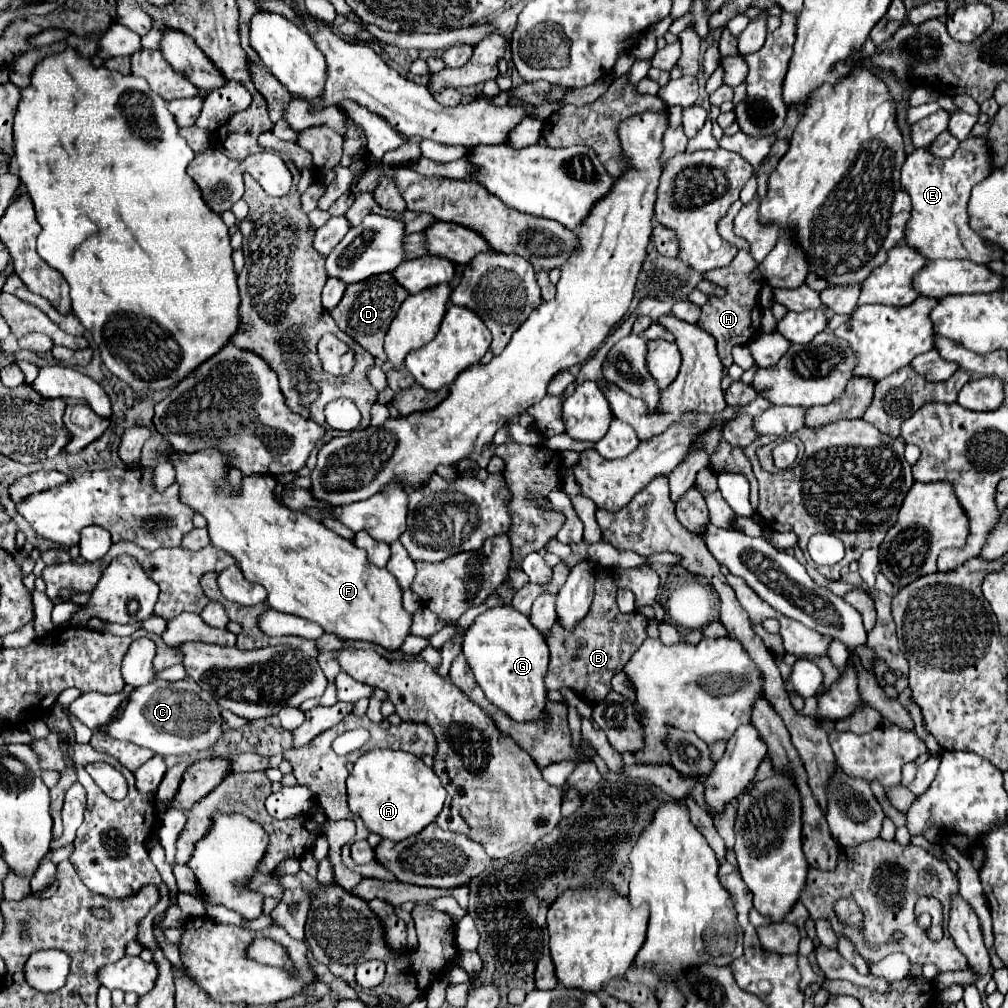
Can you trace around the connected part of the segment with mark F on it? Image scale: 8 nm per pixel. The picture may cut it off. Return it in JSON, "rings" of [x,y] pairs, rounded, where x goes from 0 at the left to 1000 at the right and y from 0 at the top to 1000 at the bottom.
{"rings":[[[196,446],[196,448],[192,448],[192,450],[185,450],[185,448],[181,448],[181,450],[167,450],[167,456],[171,458],[171,462],[173,462],[173,466],[175,466],[175,478],[177,478],[177,482],[179,482],[179,498],[183,498],[183,500],[188,502],[192,508],[196,508],[196,510],[200,510],[200,512],[204,514],[204,518],[206,518],[204,524],[206,524],[210,542],[214,542],[214,544],[222,546],[224,550],[228,550],[228,552],[234,556],[236,563],[240,565],[240,569],[244,571],[246,577],[258,579],[258,581],[262,581],[262,583],[266,585],[266,599],[268,599],[272,605],[276,605],[276,607],[286,607],[286,609],[304,613],[304,615],[308,615],[308,617],[313,617],[313,619],[317,619],[317,621],[321,623],[321,627],[333,629],[333,631],[343,633],[343,635],[367,635],[367,637],[377,639],[377,641],[381,641],[381,643],[385,643],[385,645],[395,645],[395,643],[397,643],[397,639],[401,637],[401,633],[407,629],[407,615],[409,615],[409,609],[405,609],[405,607],[399,603],[399,585],[397,585],[393,573],[391,573],[383,563],[375,563],[375,562],[371,562],[369,558],[365,558],[363,546],[353,544],[347,536],[343,536],[343,534],[339,534],[337,530],[333,530],[331,526],[323,524],[319,518],[315,518],[315,516],[312,516],[312,514],[308,514],[308,512],[304,512],[304,510],[300,510],[300,508],[294,508],[294,506],[284,504],[284,502],[274,494],[274,490],[272,490],[274,474],[270,474],[270,472],[258,472],[258,470],[240,472],[238,484],[232,486],[232,484],[228,482],[228,478],[226,478],[226,468],[228,468],[230,460],[228,460],[228,456],[224,454],[224,450],[220,450],[220,448],[216,448],[216,446]]]}

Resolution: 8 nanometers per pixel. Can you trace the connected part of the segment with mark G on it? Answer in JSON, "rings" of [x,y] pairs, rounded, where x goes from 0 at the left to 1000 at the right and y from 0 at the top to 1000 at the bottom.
{"rings":[[[492,601],[476,609],[460,629],[458,647],[472,671],[472,677],[492,702],[512,716],[538,714],[542,720],[546,718],[542,706],[544,685],[540,681],[546,647],[540,631],[526,619],[524,611],[514,609],[508,601]]]}

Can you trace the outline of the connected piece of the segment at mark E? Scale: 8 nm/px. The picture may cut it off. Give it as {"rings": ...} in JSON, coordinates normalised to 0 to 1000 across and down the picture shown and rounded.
{"rings":[[[960,135],[952,141],[944,157],[925,155],[921,147],[909,147],[905,153],[901,153],[895,165],[895,187],[905,198],[905,214],[897,230],[899,242],[911,248],[919,258],[950,256],[980,262],[984,256],[994,256],[996,250],[990,244],[984,246],[980,238],[962,228],[958,210],[962,188],[982,171],[982,153],[976,137]]]}

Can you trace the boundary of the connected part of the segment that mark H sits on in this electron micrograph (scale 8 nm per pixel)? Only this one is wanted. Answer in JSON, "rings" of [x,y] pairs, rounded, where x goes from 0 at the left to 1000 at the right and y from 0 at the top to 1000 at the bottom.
{"rings":[[[734,248],[730,252],[730,256],[726,258],[724,264],[720,266],[712,266],[712,268],[706,268],[706,270],[700,270],[698,272],[698,278],[706,280],[708,284],[714,284],[720,288],[720,292],[716,296],[712,294],[702,294],[702,300],[698,304],[694,304],[696,308],[696,313],[692,317],[692,323],[696,327],[700,327],[702,331],[706,331],[712,339],[712,353],[716,357],[716,361],[720,365],[724,365],[726,361],[726,351],[724,347],[730,343],[730,341],[740,341],[746,331],[748,331],[748,319],[746,317],[752,317],[752,325],[754,325],[754,302],[752,302],[752,290],[754,286],[758,284],[756,282],[756,272],[752,268],[752,260],[740,252],[740,248]]]}

